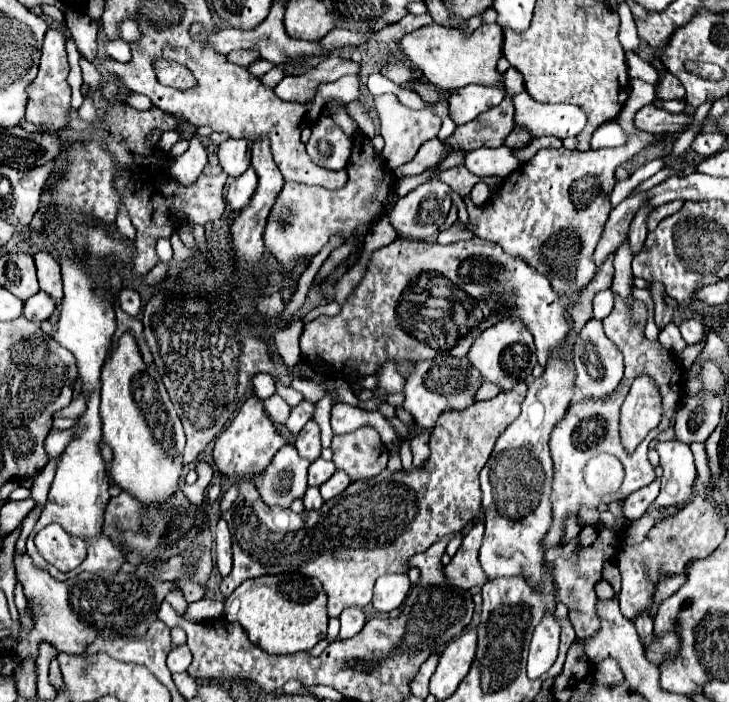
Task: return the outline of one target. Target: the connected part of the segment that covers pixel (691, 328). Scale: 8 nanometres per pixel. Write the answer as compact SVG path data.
M682 320L678 328L680 328L680 334L682 334L682 338L686 340L688 346L690 346L690 344L696 344L696 342L702 340L704 328L702 328L702 324L696 322L696 320Z

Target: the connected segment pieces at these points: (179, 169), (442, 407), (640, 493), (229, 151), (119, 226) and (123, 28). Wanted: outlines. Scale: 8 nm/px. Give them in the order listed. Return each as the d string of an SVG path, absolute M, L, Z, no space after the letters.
M192 136L190 138L190 148L182 154L182 156L178 156L178 158L174 158L174 166L170 168L172 172L174 172L174 176L184 184L192 184L194 182L194 178L196 176L200 176L202 174L202 170L204 170L204 166L208 164L208 158L206 158L206 148L202 146L202 142L200 142L200 138L198 136Z
M436 356L432 360L418 360L414 372L408 374L404 384L404 410L410 412L420 428L432 428L438 416L446 410L464 410L476 402L476 392L482 386L482 376L470 360L454 356Z
M656 478L649 485L636 490L632 496L628 496L624 500L624 506L622 506L622 514L628 518L628 520L638 520L642 518L642 514L646 512L646 508L650 506L650 502L658 496L660 491L660 479Z
M230 138L230 140L222 142L220 150L218 150L218 158L228 176L236 178L236 176L244 174L246 168L250 166L250 140Z
M122 208L120 212L118 212L118 218L116 218L116 232L118 232L118 236L120 238L124 238L124 240L134 240L134 236L136 236L136 230L134 230L134 226L132 226L132 222L130 222L130 218L128 218L128 214L126 214L126 210Z
M126 20L120 24L120 38L124 42L134 42L140 38L140 30L138 23Z

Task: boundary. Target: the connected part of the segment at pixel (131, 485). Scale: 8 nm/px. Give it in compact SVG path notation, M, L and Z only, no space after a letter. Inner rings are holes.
M124 334L118 348L102 366L100 392L102 440L112 448L110 478L140 504L158 504L174 496L182 476L184 430L168 392L154 366L146 366L132 334Z

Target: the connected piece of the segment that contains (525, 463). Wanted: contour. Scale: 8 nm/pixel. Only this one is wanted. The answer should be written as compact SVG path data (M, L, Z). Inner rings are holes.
M568 332L564 358L548 362L544 374L528 386L520 416L502 432L492 456L480 472L482 508L486 534L480 548L480 564L490 580L496 576L526 574L530 584L542 582L542 538L550 528L550 488L552 458L548 440L552 428L564 418L574 394L572 348L578 334Z

